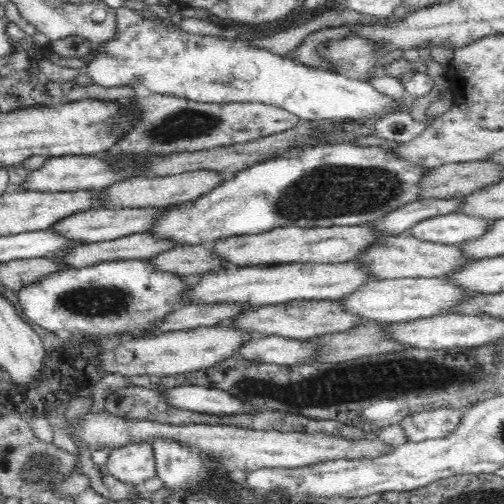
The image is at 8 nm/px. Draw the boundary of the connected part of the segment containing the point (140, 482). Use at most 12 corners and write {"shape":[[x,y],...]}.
{"shape":[[153,444],[112,449],[107,470],[127,485],[157,477]]}

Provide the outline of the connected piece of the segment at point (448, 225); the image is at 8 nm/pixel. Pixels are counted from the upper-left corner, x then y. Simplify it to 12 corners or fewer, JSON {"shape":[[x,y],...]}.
{"shape":[[430,216],[406,234],[456,245],[484,236],[494,219]]}

